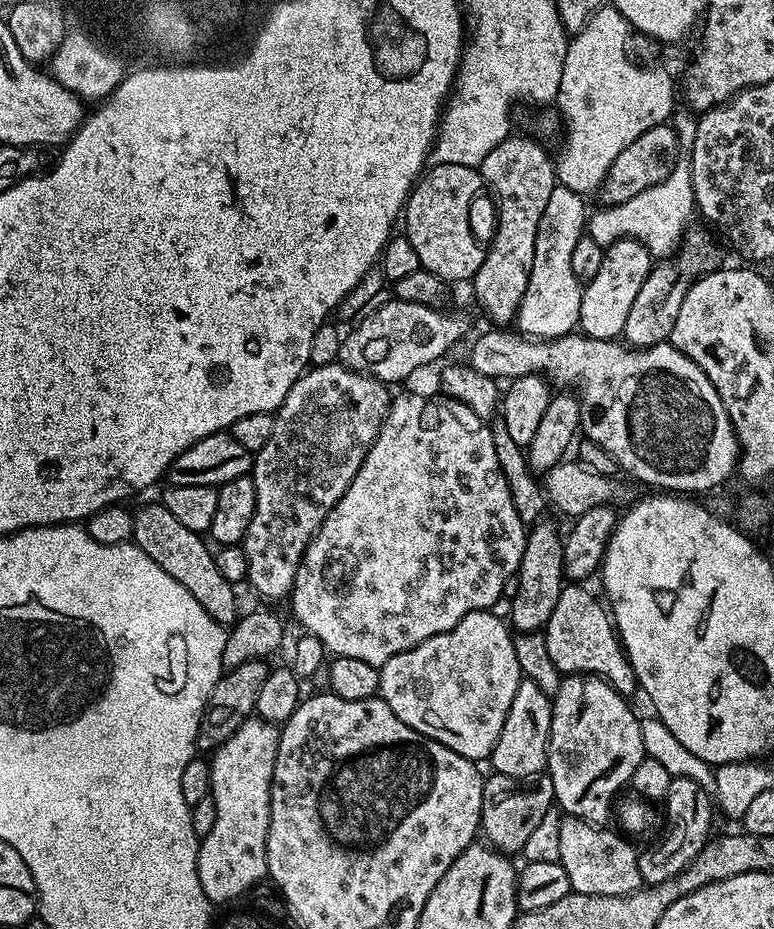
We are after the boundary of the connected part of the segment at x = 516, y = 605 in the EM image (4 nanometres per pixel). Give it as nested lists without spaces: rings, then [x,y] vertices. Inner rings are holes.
[[[537,522],[527,529],[522,550],[520,571],[516,573],[516,590],[511,593],[512,620],[516,632],[539,632],[550,622],[554,606],[558,606],[558,594],[564,585],[564,536],[552,524]]]

